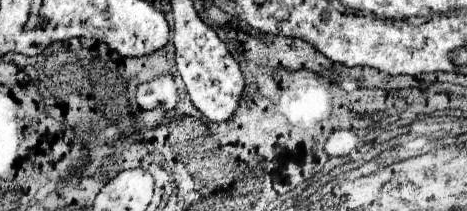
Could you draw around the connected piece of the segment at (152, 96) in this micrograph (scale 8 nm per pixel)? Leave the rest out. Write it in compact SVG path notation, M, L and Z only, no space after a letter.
M171 74L157 76L151 82L145 82L141 88L137 88L137 104L143 108L155 108L157 104L161 104L165 110L171 110L175 102L177 102L177 86Z

